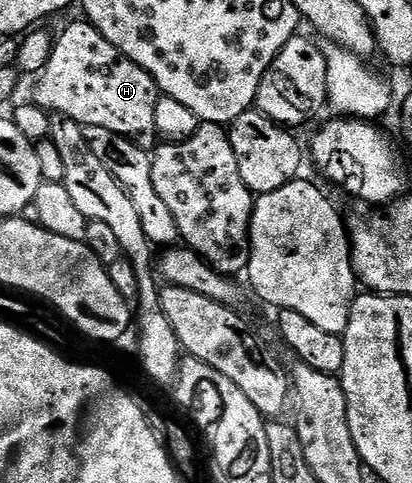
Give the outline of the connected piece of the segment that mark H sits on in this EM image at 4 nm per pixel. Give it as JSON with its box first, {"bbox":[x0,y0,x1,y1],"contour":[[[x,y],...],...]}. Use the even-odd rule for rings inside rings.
{"bbox":[35,19,162,151],"contour":[[[79,19],[73,25],[68,25],[61,31],[60,37],[55,38],[50,63],[46,63],[43,73],[39,74],[36,85],[35,104],[41,105],[53,115],[69,117],[80,125],[90,127],[106,127],[106,131],[114,131],[126,139],[133,141],[138,147],[152,151],[158,144],[156,128],[154,127],[154,107],[162,96],[160,88],[138,63],[126,59],[107,41],[87,20]]]}

